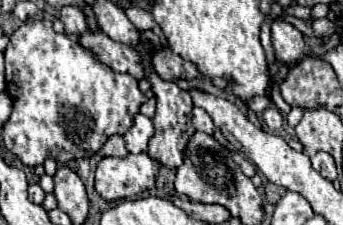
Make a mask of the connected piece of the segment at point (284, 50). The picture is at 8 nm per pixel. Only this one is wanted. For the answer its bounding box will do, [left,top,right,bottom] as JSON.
[271,21,303,67]

